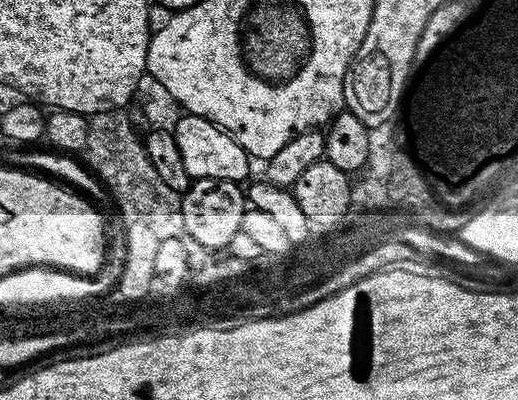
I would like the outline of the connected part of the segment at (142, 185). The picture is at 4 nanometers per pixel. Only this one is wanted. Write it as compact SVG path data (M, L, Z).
M126 108L88 116L85 156L90 167L113 191L120 209L128 217L153 217L151 225L159 240L177 238L184 234L184 216L179 212L180 194L175 193L157 175L140 134L129 124Z

